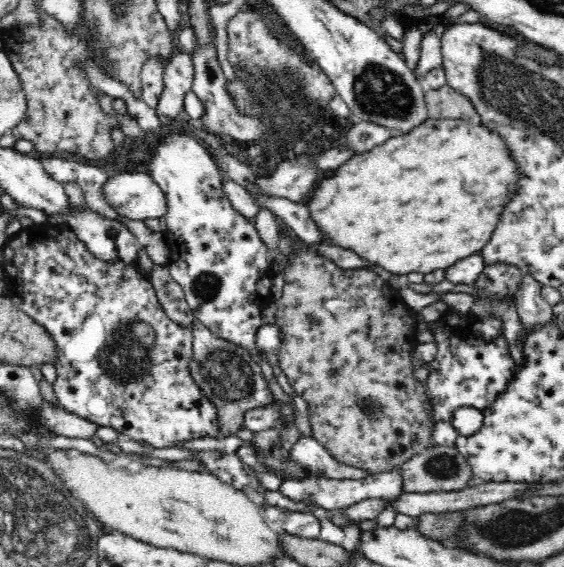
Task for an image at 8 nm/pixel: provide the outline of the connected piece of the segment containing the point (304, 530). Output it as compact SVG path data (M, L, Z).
M270 506L262 512L263 523L271 531L279 534L289 532L305 538L318 539L322 523L312 513L291 511L278 506Z

